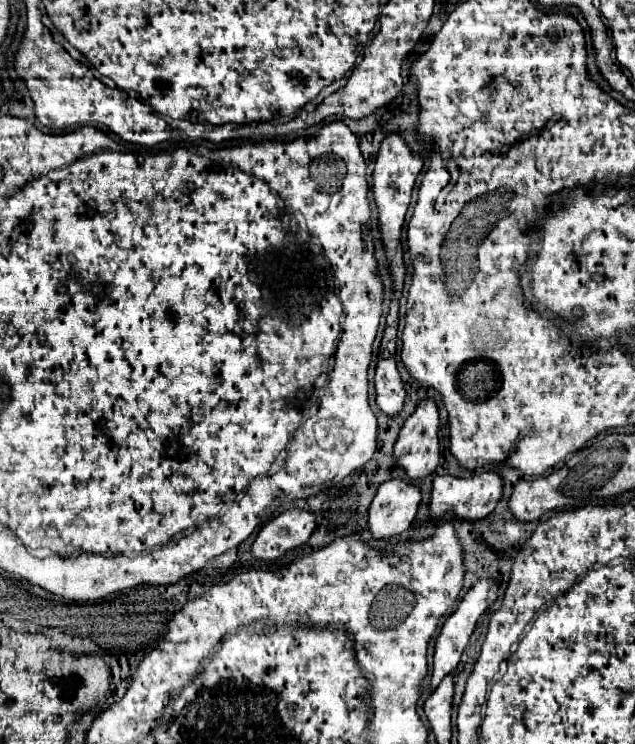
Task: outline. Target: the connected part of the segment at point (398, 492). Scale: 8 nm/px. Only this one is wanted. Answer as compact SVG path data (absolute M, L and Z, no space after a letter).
M406 480L384 482L368 510L368 530L374 540L394 538L406 532L416 516L420 490Z

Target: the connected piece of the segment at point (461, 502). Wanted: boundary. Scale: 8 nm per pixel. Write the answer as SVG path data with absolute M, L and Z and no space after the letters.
M484 472L472 478L454 478L454 476L434 476L432 484L432 498L428 504L430 520L442 518L444 514L452 512L458 520L464 522L476 522L480 518L486 518L494 508L496 502L502 496L502 480L494 472Z

